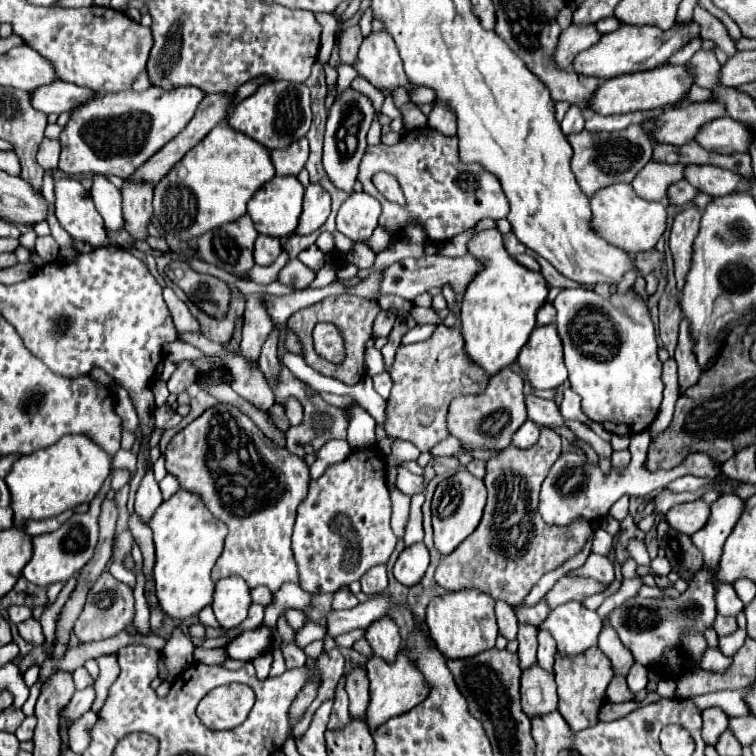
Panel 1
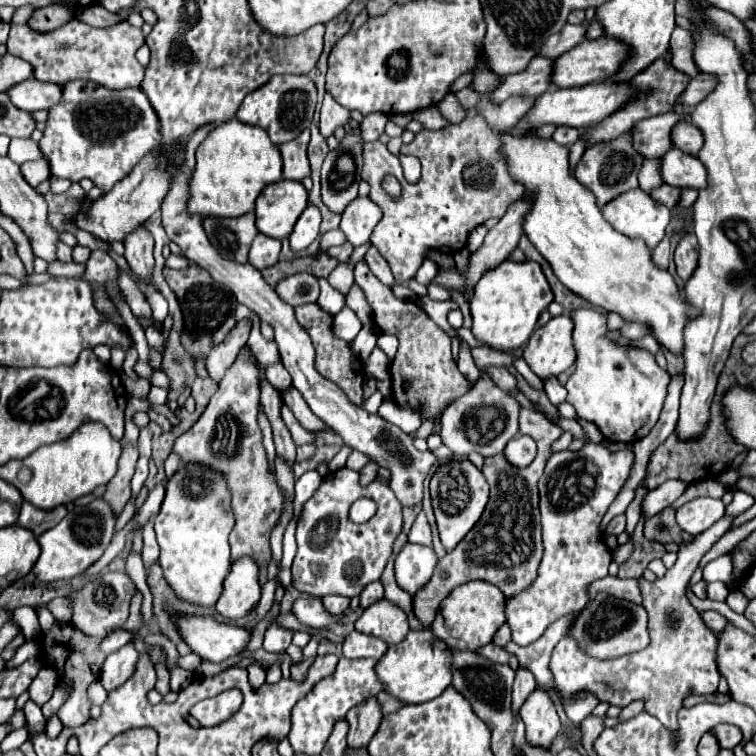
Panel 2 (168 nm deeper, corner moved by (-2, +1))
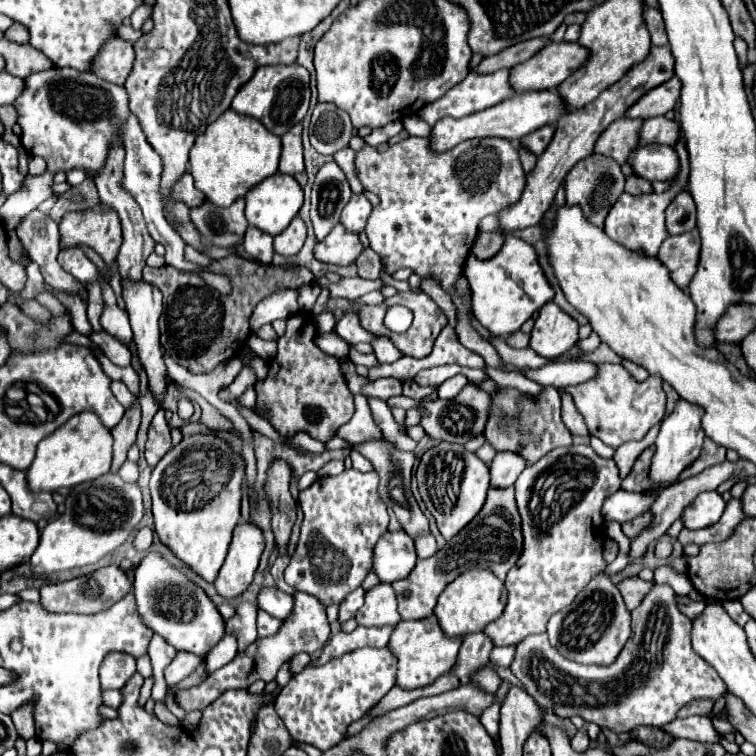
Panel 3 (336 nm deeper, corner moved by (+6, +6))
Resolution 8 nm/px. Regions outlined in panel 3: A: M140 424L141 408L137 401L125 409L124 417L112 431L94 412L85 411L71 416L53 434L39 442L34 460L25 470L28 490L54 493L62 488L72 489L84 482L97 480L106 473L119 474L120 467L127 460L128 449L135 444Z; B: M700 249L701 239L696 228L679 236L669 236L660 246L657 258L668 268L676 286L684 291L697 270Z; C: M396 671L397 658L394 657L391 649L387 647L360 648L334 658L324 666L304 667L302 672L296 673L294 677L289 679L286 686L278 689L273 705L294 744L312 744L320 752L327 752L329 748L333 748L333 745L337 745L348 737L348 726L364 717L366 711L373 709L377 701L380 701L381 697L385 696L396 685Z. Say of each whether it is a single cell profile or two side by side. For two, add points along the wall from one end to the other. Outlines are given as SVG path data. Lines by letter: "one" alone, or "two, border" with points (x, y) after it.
A: two, border (111, 431), (113, 442), (109, 472)
B: one
C: one

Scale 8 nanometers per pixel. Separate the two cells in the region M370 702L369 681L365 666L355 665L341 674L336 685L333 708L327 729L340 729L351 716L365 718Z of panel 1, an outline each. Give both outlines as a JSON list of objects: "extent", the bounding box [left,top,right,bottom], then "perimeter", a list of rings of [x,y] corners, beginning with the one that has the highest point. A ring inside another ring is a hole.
[{"extent":[346,665,370,718],"perimeter":[[[355,665],[346,672],[346,693],[349,696],[349,714],[354,717],[365,718],[370,702],[369,681],[365,666]]]},{"extent":[327,672,351,729],"perimeter":[[[346,672],[341,674],[339,682],[336,685],[335,696],[333,699],[333,708],[330,715],[330,720],[327,724],[327,729],[340,729],[345,724],[348,724],[351,718],[349,714],[349,696],[346,693]]]}]

